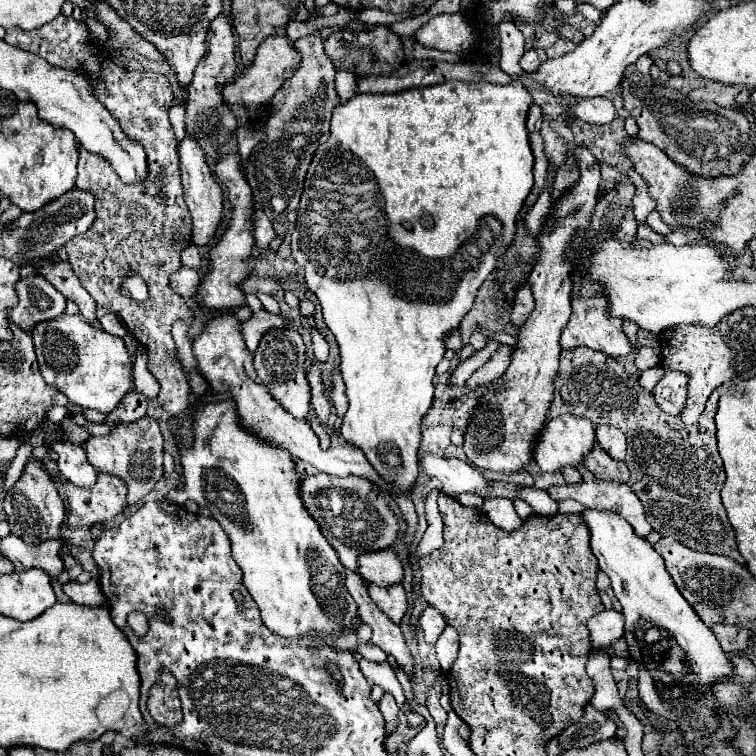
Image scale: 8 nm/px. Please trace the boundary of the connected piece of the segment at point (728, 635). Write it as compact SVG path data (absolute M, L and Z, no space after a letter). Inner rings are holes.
M716 624L712 626L712 632L716 634L720 646L724 652L730 654L742 654L748 648L748 630L746 628L736 628L736 626L724 626Z

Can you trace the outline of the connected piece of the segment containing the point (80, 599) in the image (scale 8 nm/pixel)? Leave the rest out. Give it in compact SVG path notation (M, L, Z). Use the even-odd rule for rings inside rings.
M90 580L86 584L80 584L80 582L68 582L64 584L64 592L66 596L80 604L80 606L90 606L90 608L98 608L98 606L104 606L106 604L106 598L104 594L100 592L100 582L98 580Z

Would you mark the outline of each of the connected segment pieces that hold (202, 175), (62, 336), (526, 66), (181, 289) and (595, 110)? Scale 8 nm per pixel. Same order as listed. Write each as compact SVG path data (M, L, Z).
M184 138L182 144L178 146L178 154L180 154L182 184L184 184L184 200L186 200L190 216L192 216L192 244L194 246L204 246L214 238L214 234L218 230L218 224L222 220L222 212L224 212L222 188L218 186L218 182L210 174L210 168L206 164L204 154L202 154L196 140Z
M58 316L44 320L32 328L34 350L38 356L40 374L44 380L60 390L72 404L110 414L128 390L134 388L132 362L124 342L78 316Z
M532 48L532 50L526 50L526 52L524 52L524 56L520 58L520 66L522 66L524 72L536 72L538 66L540 66L544 60L546 60L546 52Z
M180 268L178 272L172 274L170 286L182 298L192 300L192 298L196 298L196 292L198 292L198 286L200 286L200 274L196 270L190 270L190 268Z
M586 98L586 100L580 100L574 106L574 112L576 112L578 120L582 120L586 124L594 124L594 126L608 124L608 122L612 122L616 118L614 104L608 98Z

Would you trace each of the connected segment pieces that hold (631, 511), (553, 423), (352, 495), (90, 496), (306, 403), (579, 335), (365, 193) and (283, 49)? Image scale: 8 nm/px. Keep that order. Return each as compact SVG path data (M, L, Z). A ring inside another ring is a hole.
M592 480L592 482L580 482L574 486L558 486L558 488L550 488L550 496L554 500L564 500L564 498L574 498L578 502L582 502L586 508L596 508L596 510L610 510L616 512L620 516L624 516L624 520L628 520L628 524L632 524L632 530L636 532L636 536L646 538L652 532L652 526L646 522L644 516L644 508L638 500L638 496L628 488L628 484L618 484L618 482L608 482L608 480Z
M560 416L554 420L548 420L544 430L540 432L540 438L534 448L534 460L542 468L542 472L560 472L564 466L578 466L582 464L586 452L590 452L596 444L596 434L594 434L594 424L586 418L576 418L576 416Z
M316 474L302 480L302 500L308 512L320 524L324 538L338 552L342 566L346 566L348 570L358 570L360 554L392 548L398 538L398 518L394 516L386 498L378 490L376 496L372 492L374 484L358 476L338 478L328 474Z
M50 456L44 458L44 466L66 488L66 496L68 496L68 502L70 502L70 514L66 518L66 524L70 528L84 528L84 526L92 526L92 524L98 524L98 522L108 522L124 510L124 506L126 506L126 486L120 478L100 474L92 488L80 490L60 476L60 472L56 468L56 462Z
M272 328L272 332L266 332L254 352L254 370L256 376L264 386L268 386L268 392L276 402L284 406L292 416L304 418L310 408L310 384L304 374L304 360L306 360L306 346L302 336L296 330L290 328Z
M594 296L594 298L576 298L572 300L572 314L568 324L562 328L560 334L560 346L564 350L568 348L576 348L576 346L588 346L592 350L600 350L612 358L618 356L626 356L632 352L632 346L628 342L628 338L622 332L622 320L620 318L610 318L606 314L608 308L608 300L604 296Z
M450 80L444 84L412 88L394 94L356 94L348 102L338 104L334 108L330 122L330 140L318 146L310 162L304 180L300 208L298 208L298 218L292 232L292 256L302 266L308 290L316 294L322 306L324 322L328 330L334 334L340 348L340 372L350 402L340 434L344 436L346 442L362 448L364 456L378 470L378 474L388 482L396 484L396 488L410 488L418 478L418 448L422 442L420 422L434 400L432 380L434 380L434 370L446 352L444 338L460 326L462 318L468 314L468 310L474 304L478 288L482 286L486 276L494 270L498 258L510 246L516 232L516 214L520 212L524 200L528 198L534 186L534 176L532 176L534 156L526 136L526 114L530 104L532 104L532 96L528 94L522 82L510 82L502 86L502 84L486 84L486 82L468 84L468 82ZM368 274L382 276L386 278L384 282L392 282L392 284L368 284ZM386 454L398 454L400 468L388 466Z
M268 36L268 40L264 40L264 44L260 44L260 48L256 50L256 60L252 62L252 66L248 66L232 84L228 84L222 94L230 106L252 106L252 104L260 106L276 94L276 90L284 84L284 80L292 76L292 72L296 72L298 66L300 66L300 52L294 50L288 38Z

